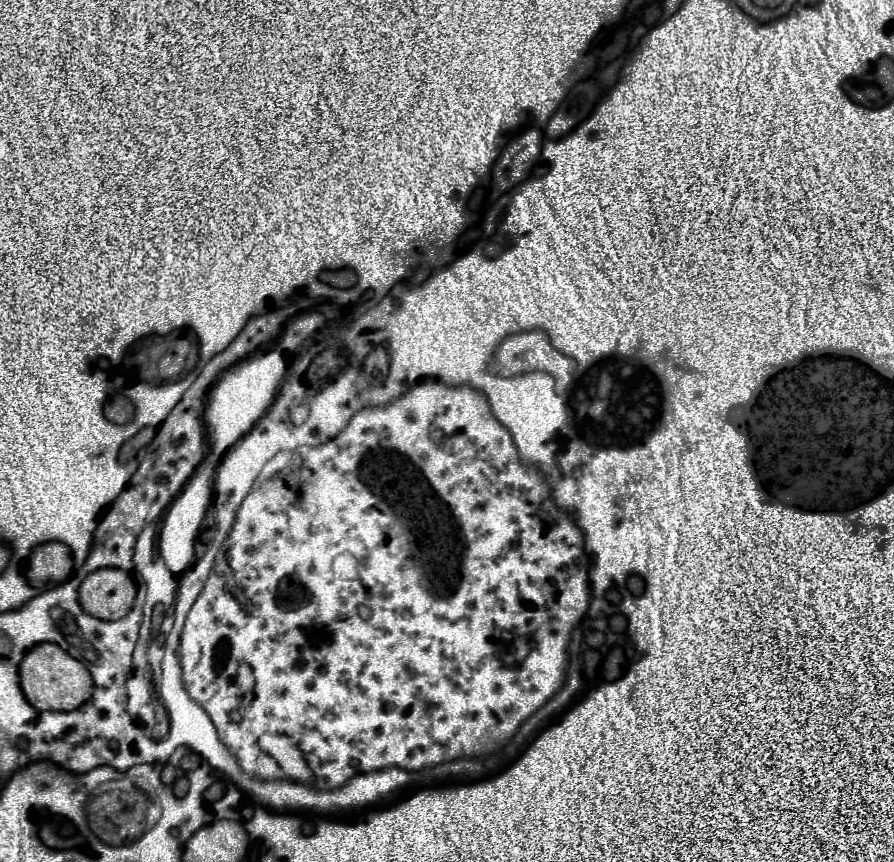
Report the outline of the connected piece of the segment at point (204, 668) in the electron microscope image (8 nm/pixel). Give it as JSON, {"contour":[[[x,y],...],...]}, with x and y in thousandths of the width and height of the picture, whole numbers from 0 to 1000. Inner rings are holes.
{"contour":[[[477,439],[459,450],[456,457],[430,473],[403,476],[371,513],[358,515],[347,522],[342,541],[349,545],[349,552],[336,566],[336,578],[329,589],[333,594],[331,603],[327,606],[327,615],[318,617],[313,613],[313,601],[291,601],[295,599],[295,594],[291,594],[291,575],[295,568],[286,568],[275,575],[266,592],[264,608],[248,631],[235,671],[226,689],[217,698],[201,735],[199,759],[206,796],[213,810],[217,810],[237,833],[248,863],[255,870],[264,872],[266,886],[273,896],[282,898],[284,903],[293,903],[293,870],[289,865],[289,856],[295,849],[320,852],[340,872],[340,879],[351,896],[353,914],[374,916],[380,914],[389,903],[405,896],[416,896],[434,889],[445,889],[450,893],[470,893],[474,889],[494,886],[515,877],[532,877],[532,861],[537,865],[537,861],[541,861],[541,852],[553,847],[555,852],[559,852],[559,856],[570,856],[593,828],[597,828],[611,812],[617,810],[617,805],[629,798],[635,740],[640,729],[651,719],[658,708],[660,680],[651,617],[644,613],[642,606],[635,606],[635,599],[617,585],[615,566],[609,559],[609,552],[600,543],[588,543],[582,536],[570,501],[553,485],[544,462],[535,452],[528,452],[523,448],[503,450],[490,441]],[[447,622],[479,624],[452,624],[447,629]],[[380,643],[394,643],[403,654],[405,666],[398,666],[396,673],[378,671],[374,666],[374,650]],[[562,731],[568,731],[577,738],[593,738],[600,745],[595,759],[584,768],[582,775],[568,775],[562,766],[555,766],[553,761],[555,745]],[[268,763],[275,763],[275,768],[282,773],[286,800],[280,824],[271,831],[268,838],[264,838],[262,849],[257,826],[266,819],[262,789]]]}

